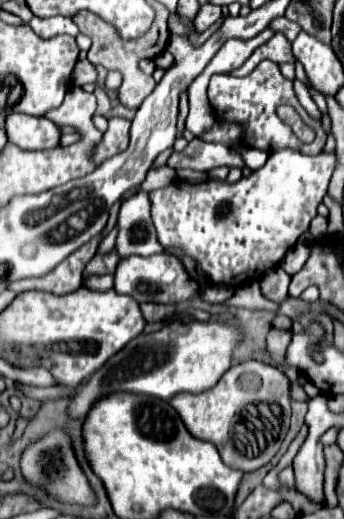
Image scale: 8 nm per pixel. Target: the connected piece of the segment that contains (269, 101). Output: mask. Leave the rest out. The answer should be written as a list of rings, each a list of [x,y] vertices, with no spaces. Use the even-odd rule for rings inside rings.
[[[261,61],[253,73],[249,73],[247,77],[231,77],[231,75],[213,75],[209,81],[209,89],[207,89],[207,97],[209,103],[213,105],[213,113],[219,121],[229,121],[229,123],[237,123],[243,127],[243,137],[241,143],[247,147],[255,147],[255,149],[263,149],[267,153],[279,151],[279,147],[293,147],[293,151],[301,151],[305,155],[319,155],[325,147],[327,135],[323,131],[323,125],[319,121],[313,121],[305,109],[299,105],[295,91],[293,91],[293,83],[289,79],[285,79],[277,67],[277,63],[273,61]],[[279,105],[291,105],[301,119],[315,131],[315,141],[305,145],[301,143],[291,129],[283,129],[283,123],[275,117],[275,109]]]

